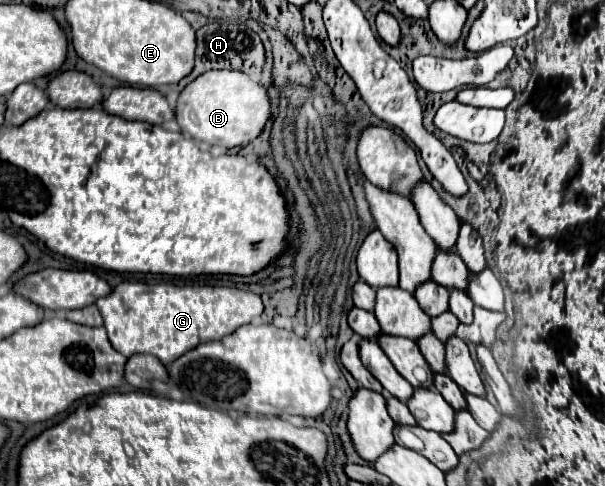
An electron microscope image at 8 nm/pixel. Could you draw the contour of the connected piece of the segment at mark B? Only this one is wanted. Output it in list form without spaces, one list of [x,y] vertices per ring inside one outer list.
[[[207,71],[181,91],[175,117],[181,131],[195,141],[237,147],[251,143],[263,133],[265,123],[271,117],[271,99],[267,95],[267,87],[253,81],[245,73]]]

